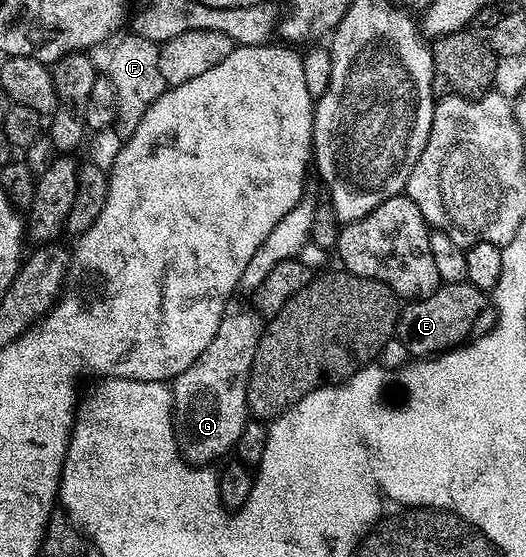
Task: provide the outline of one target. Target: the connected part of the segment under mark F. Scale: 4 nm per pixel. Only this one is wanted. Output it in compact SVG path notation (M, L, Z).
M141 35L117 41L113 42L114 50L110 53L108 76L112 79L112 87L116 87L116 128L125 139L134 134L136 127L140 127L146 112L162 98L168 86L164 75L160 75L159 42Z

